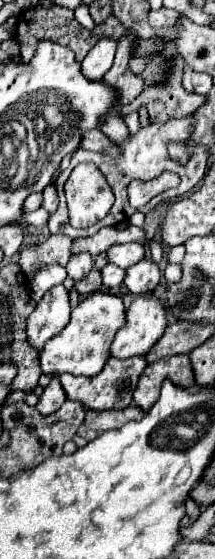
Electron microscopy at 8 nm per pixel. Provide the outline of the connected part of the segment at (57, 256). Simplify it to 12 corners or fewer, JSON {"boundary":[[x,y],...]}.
{"boundary":[[49,236],[23,248],[19,266],[31,280],[37,266],[67,266],[71,236]]}

